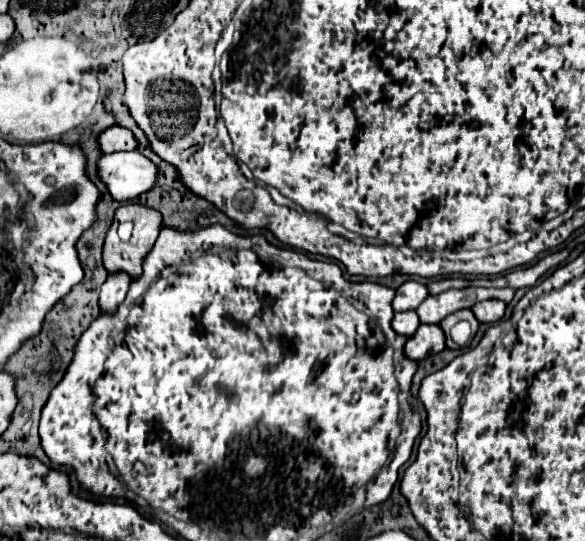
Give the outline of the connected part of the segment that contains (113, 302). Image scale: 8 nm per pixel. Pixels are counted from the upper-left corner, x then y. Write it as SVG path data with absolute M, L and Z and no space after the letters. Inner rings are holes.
M120 272L120 276L108 274L108 278L100 286L102 312L116 312L116 306L124 300L128 292L128 284L130 284L130 276L124 276L124 272Z

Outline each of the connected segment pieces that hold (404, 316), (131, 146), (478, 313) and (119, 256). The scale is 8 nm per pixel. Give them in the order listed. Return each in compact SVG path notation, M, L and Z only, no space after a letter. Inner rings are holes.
M406 310L406 312L396 312L394 320L392 320L392 328L402 334L402 336L412 336L416 332L416 328L420 326L420 320L416 316L414 310Z
M110 126L108 130L104 130L100 134L98 142L100 142L100 148L102 148L104 154L120 152L120 150L136 150L138 148L136 136L124 126Z
M484 300L472 306L472 312L478 318L478 322L486 322L486 324L500 320L504 316L504 310L506 310L506 304L500 300Z
M124 204L116 210L116 216L114 216L114 222L106 234L106 242L104 242L104 266L108 272L116 272L116 270L124 270L128 272L132 278L140 276L142 272L142 260L144 256L150 252L150 248L154 246L158 234L160 234L160 228L162 228L162 214L150 206L144 206L144 204ZM126 220L132 220L134 222L134 232L132 232L132 238L128 242L122 242L116 234L118 230L118 224L120 222L126 222Z

